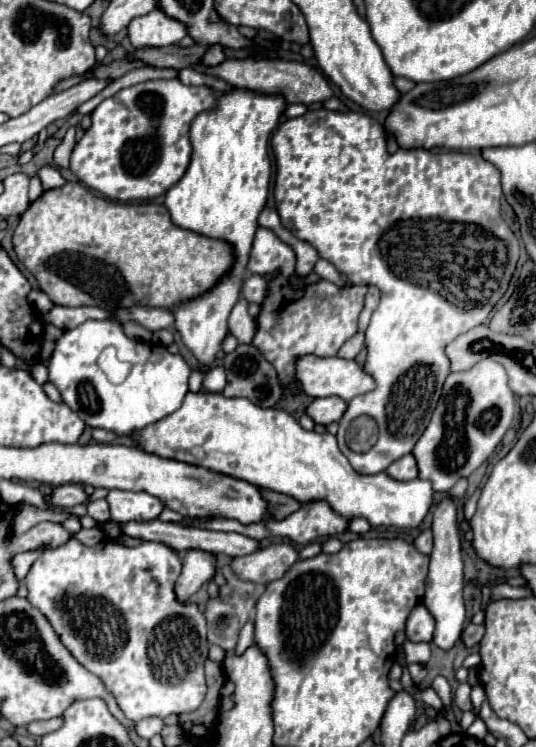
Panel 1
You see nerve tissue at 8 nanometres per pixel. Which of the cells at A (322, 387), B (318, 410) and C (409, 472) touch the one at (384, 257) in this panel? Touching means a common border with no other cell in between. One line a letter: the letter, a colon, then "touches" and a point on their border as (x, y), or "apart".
A: touches (371, 390)
B: touches (344, 411)
C: touches (396, 460)

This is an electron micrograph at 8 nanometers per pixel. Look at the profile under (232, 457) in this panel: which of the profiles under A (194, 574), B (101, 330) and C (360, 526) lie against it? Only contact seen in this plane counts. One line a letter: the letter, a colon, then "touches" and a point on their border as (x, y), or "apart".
A: apart
B: touches (161, 418)
C: touches (364, 518)

